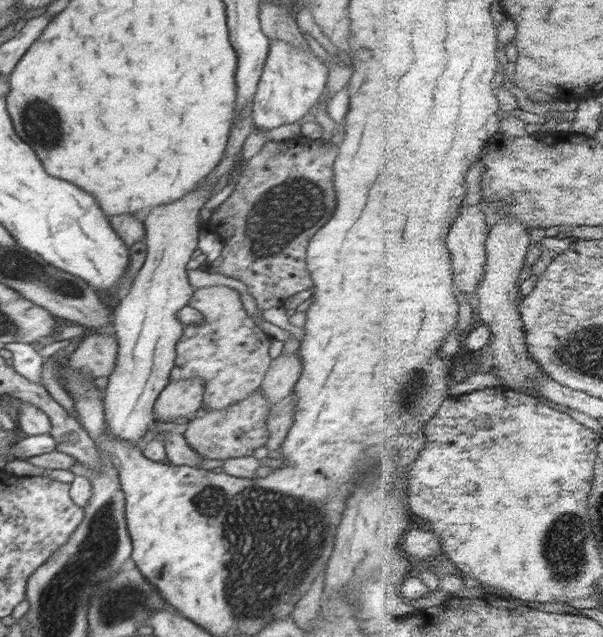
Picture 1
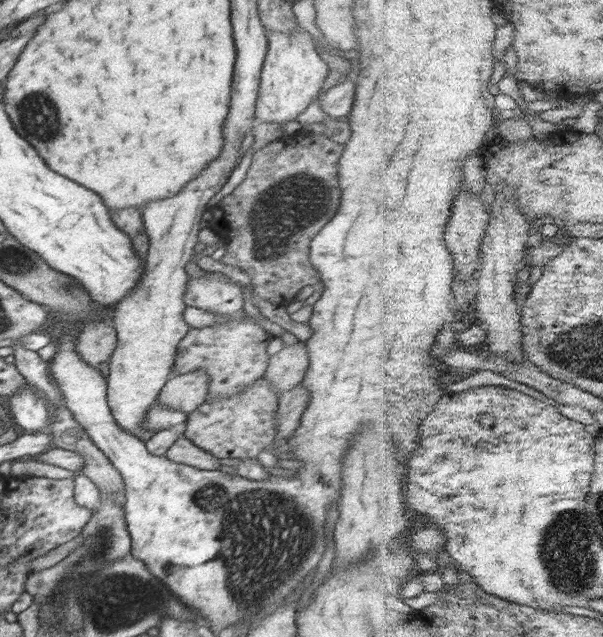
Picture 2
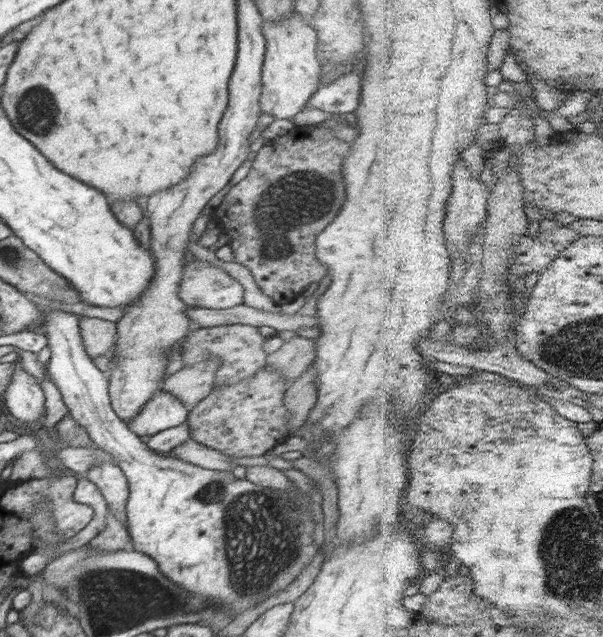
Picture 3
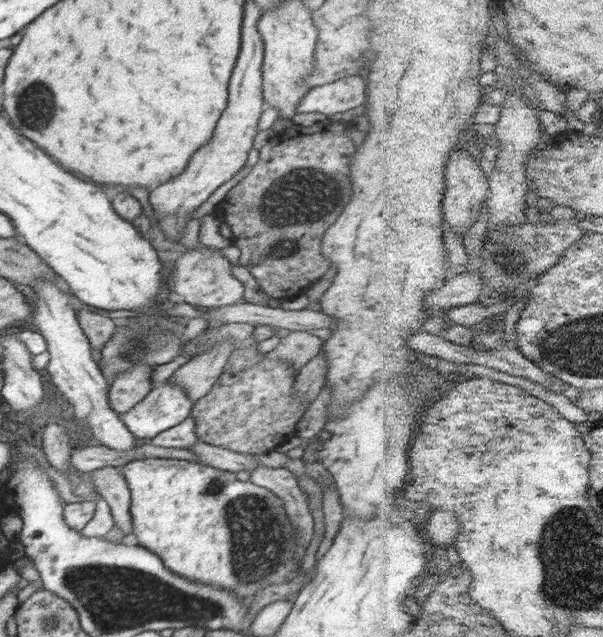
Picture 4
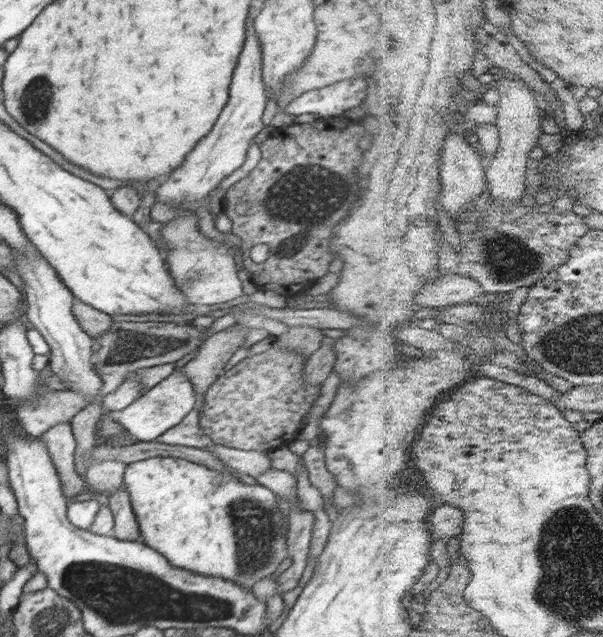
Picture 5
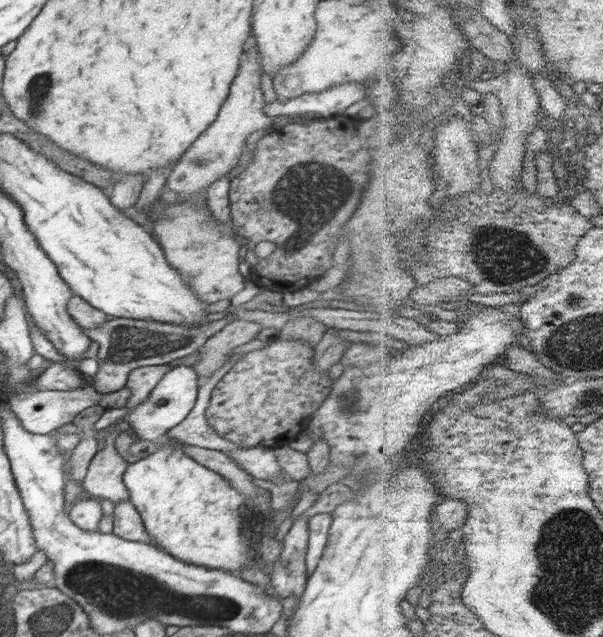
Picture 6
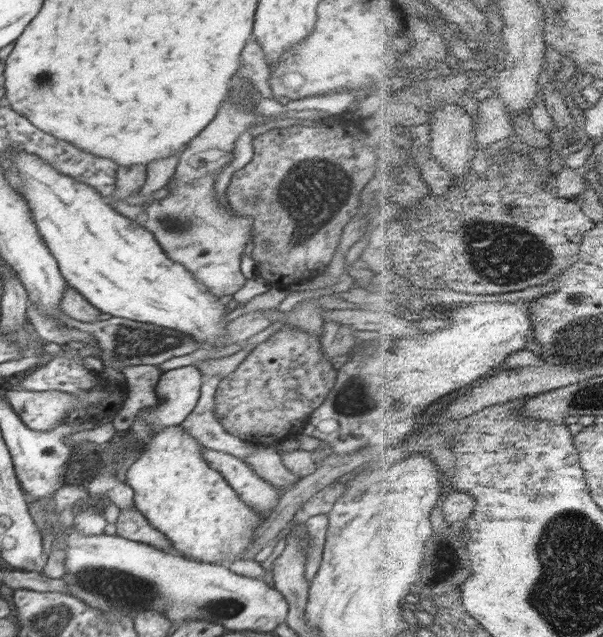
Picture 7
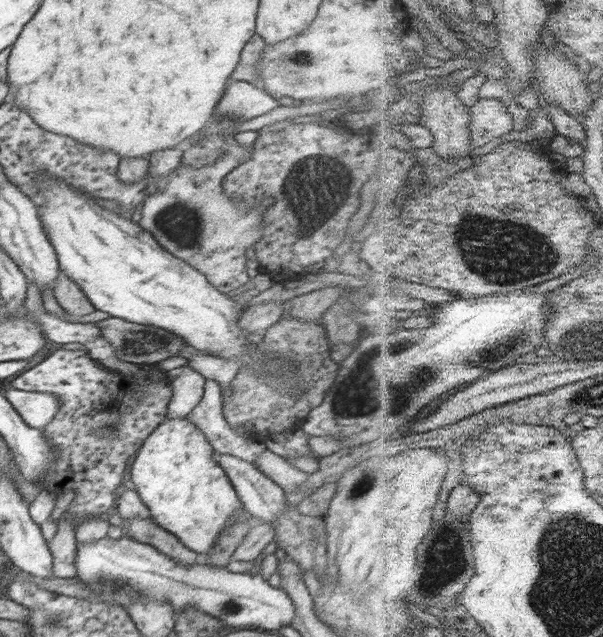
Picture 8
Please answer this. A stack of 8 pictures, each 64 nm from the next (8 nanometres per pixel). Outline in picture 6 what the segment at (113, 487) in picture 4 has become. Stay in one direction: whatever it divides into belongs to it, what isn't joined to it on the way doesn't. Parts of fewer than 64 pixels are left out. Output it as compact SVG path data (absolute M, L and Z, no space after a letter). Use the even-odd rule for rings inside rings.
M121 501L114 503L114 505L113 534L121 537L123 540L132 540L134 542L153 545L155 539L146 531L142 515L136 511L131 502Z

